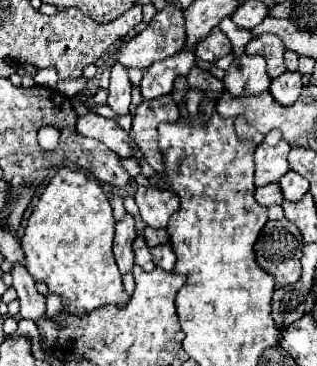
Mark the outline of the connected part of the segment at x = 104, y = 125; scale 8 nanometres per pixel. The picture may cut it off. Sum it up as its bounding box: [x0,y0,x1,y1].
[76,113,134,159]

